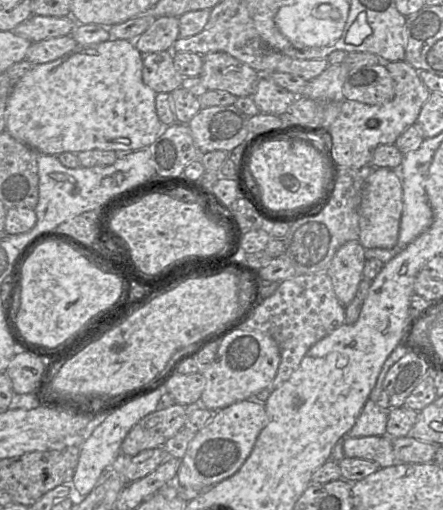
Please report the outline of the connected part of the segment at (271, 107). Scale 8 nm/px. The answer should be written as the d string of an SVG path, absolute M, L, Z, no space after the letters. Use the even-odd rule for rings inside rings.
M261 75L252 95L261 113L277 116L282 116L297 98L297 95L277 85L267 75Z

